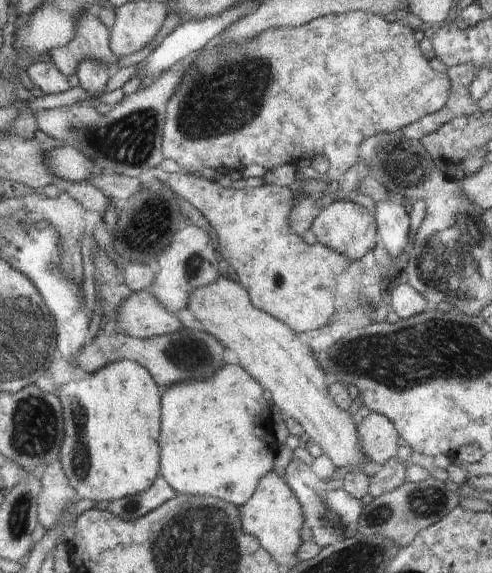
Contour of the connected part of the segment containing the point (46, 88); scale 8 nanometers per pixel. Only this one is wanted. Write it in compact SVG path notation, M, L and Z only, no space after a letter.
M44 57L32 63L26 72L29 78L39 88L43 94L57 94L69 90L71 85L68 77L61 74L61 71L49 57Z

